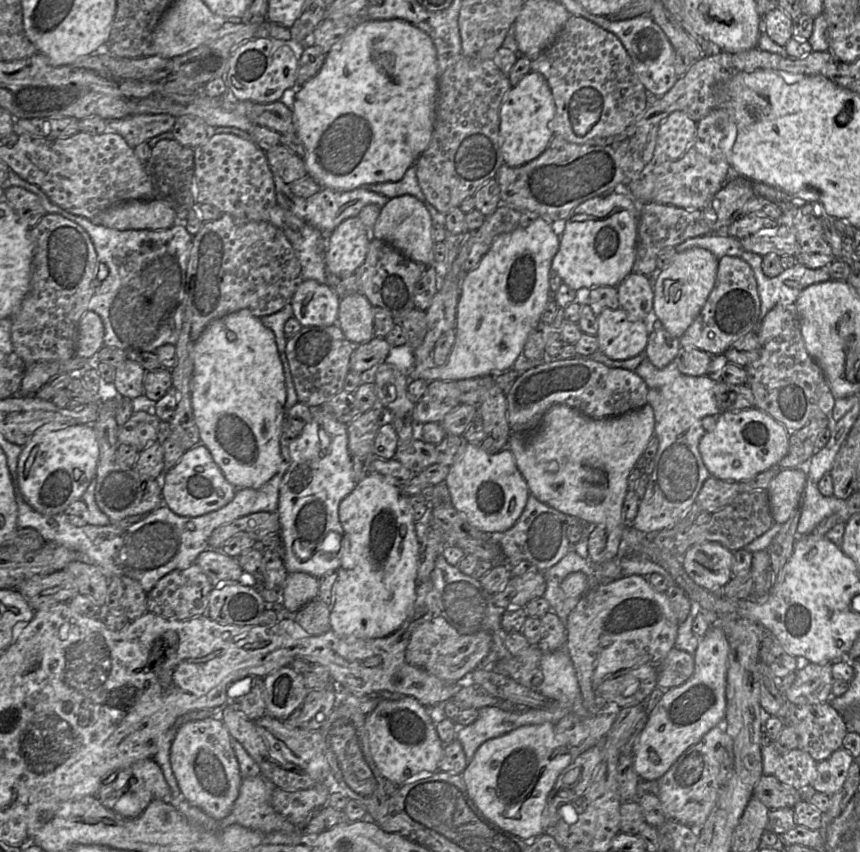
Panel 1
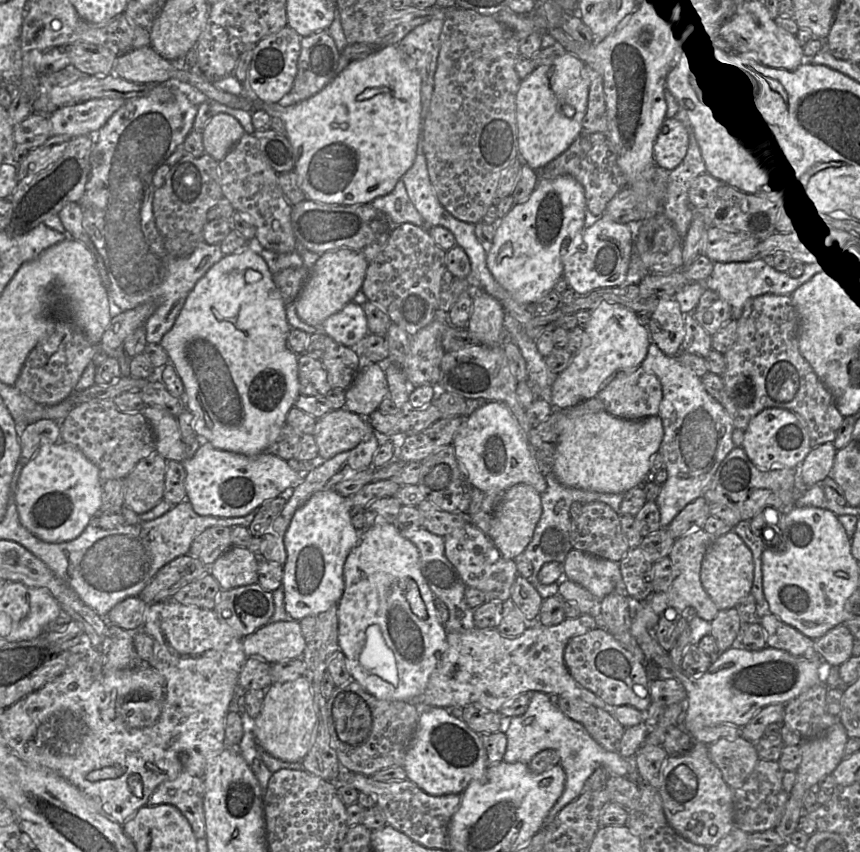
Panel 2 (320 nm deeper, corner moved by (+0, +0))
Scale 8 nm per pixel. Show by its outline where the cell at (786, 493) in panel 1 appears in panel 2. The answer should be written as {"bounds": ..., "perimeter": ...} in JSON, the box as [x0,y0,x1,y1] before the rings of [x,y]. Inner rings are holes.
{"bounds":[800,442,837,488],"perimeter":[[[827,442],[811,449],[800,464],[800,477],[808,488],[821,484],[829,476],[836,453],[837,449],[833,442]]]}

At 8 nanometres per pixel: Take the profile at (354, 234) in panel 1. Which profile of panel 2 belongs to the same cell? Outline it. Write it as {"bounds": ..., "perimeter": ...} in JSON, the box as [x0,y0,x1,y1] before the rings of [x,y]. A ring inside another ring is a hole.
{"bounds":[295,249,368,327],"perimeter":[[[350,249],[321,254],[309,271],[309,277],[295,301],[299,318],[311,326],[320,327],[329,316],[341,311],[361,289],[368,264],[362,254]]]}

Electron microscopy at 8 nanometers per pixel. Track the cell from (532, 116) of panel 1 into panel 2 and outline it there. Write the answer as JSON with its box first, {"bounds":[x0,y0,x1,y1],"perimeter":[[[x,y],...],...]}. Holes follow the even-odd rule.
{"bounds":[516,52,589,170],"perimeter":[[[565,52],[550,63],[536,67],[521,80],[516,94],[516,124],[518,153],[534,170],[541,170],[549,162],[565,152],[582,132],[582,120],[587,110],[589,93],[588,74],[584,62]]]}

